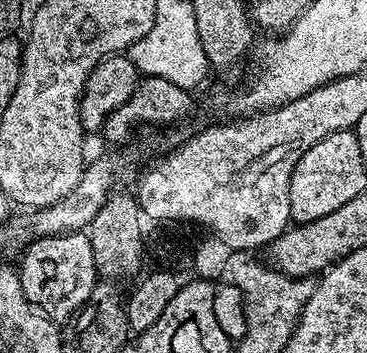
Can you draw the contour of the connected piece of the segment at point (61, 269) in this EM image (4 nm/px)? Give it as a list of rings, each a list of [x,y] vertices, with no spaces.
[[[85,232],[37,237],[21,250],[22,266],[16,272],[24,295],[55,323],[65,323],[81,309],[99,280],[92,243]]]

